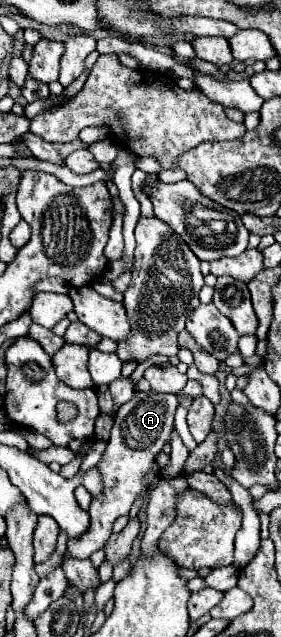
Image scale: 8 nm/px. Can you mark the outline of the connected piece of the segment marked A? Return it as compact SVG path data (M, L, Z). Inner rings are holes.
M137 391L131 401L119 407L117 419L111 429L111 437L107 441L107 451L103 453L99 461L99 471L103 475L103 497L91 501L89 517L91 517L91 529L79 537L67 543L67 553L79 559L87 559L93 551L103 549L111 535L111 527L117 517L127 515L133 501L147 489L147 483L143 481L143 475L149 471L151 463L155 461L155 455L163 449L165 443L169 443L169 435L173 429L173 415L179 401L177 395L165 395L155 391Z

